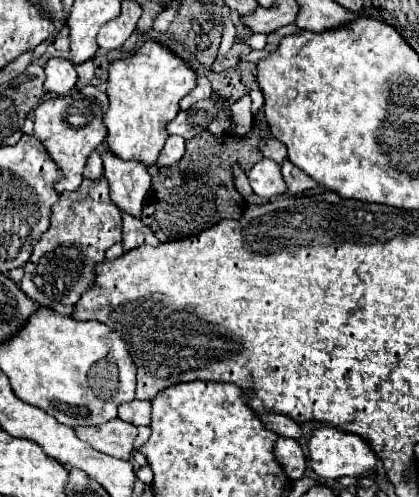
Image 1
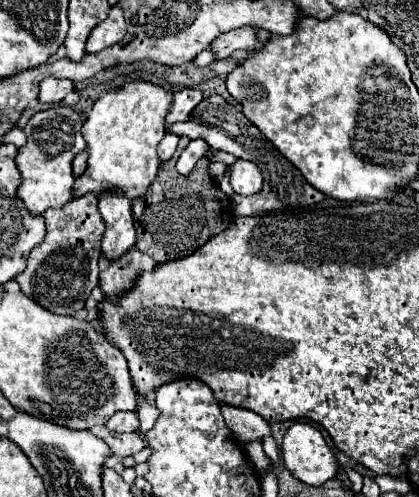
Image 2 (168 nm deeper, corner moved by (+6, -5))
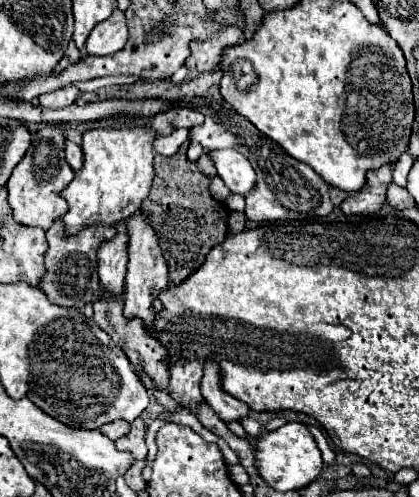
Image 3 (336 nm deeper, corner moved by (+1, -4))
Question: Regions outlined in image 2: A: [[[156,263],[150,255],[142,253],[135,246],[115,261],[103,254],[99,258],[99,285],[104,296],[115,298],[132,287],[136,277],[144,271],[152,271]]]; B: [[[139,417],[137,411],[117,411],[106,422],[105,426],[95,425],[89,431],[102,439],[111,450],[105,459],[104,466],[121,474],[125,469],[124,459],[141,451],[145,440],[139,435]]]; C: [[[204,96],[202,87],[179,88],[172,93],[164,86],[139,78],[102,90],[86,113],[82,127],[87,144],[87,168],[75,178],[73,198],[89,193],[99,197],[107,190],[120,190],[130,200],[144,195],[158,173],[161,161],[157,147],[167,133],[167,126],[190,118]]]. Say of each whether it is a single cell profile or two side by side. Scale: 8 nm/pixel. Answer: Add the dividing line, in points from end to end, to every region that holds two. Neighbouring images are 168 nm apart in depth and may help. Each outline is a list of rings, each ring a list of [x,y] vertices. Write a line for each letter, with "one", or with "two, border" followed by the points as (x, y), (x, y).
A: one
B: two, border (104, 426), (117, 433), (138, 432)
C: two, border (174, 92), (171, 109), (164, 119), (167, 125)

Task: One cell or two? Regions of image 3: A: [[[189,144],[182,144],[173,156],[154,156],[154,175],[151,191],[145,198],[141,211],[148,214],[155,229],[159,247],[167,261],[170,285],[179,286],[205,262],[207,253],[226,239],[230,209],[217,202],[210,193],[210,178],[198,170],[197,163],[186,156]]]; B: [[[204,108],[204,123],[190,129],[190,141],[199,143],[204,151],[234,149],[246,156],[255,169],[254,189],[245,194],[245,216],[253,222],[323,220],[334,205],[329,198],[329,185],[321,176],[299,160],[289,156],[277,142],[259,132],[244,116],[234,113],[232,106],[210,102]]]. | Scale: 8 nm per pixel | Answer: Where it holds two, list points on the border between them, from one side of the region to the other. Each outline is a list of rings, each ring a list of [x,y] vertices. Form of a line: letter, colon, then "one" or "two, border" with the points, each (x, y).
A: one
B: one

